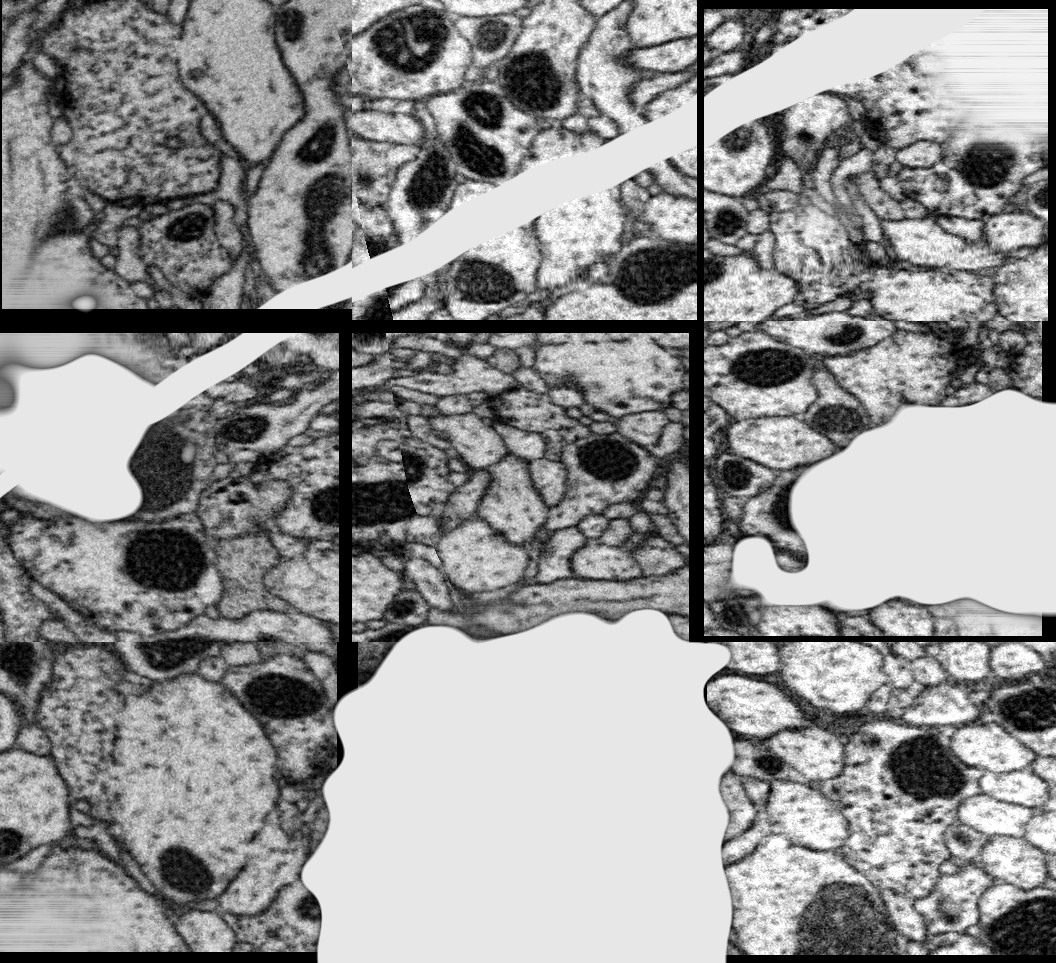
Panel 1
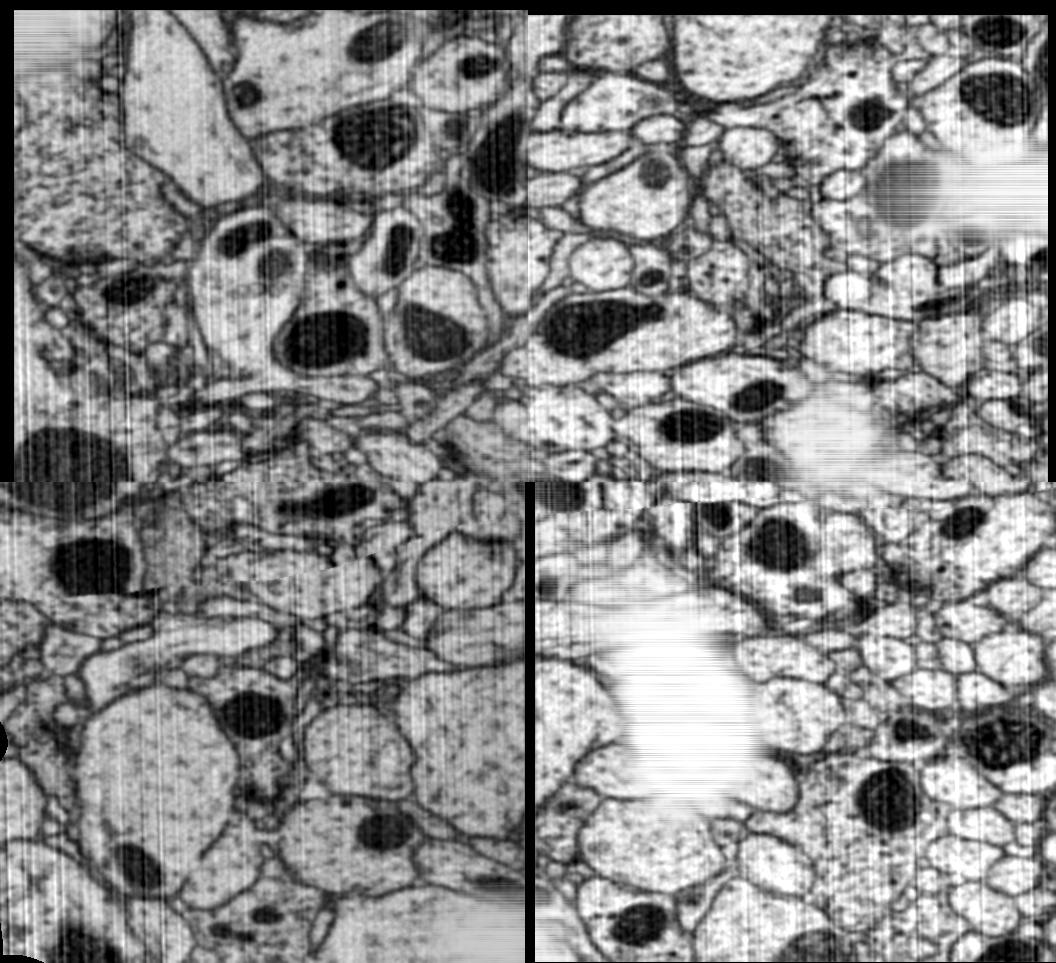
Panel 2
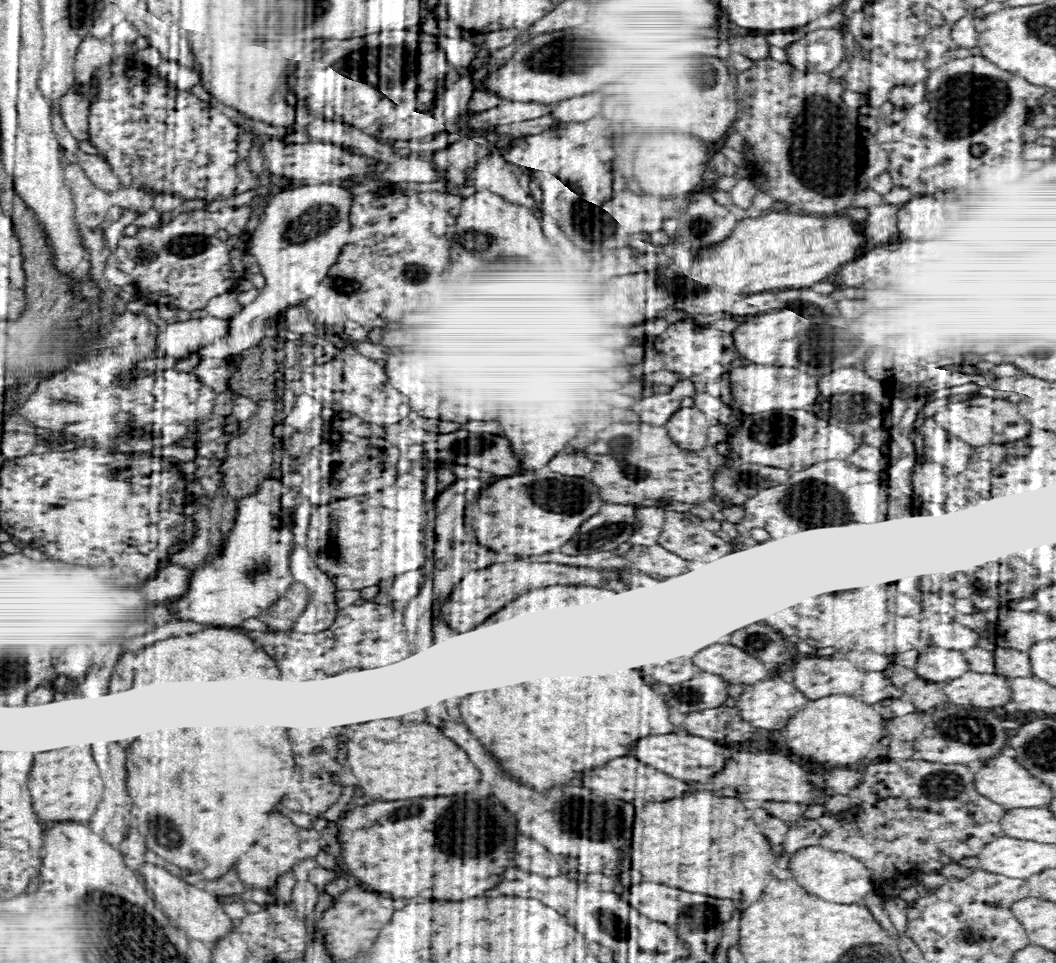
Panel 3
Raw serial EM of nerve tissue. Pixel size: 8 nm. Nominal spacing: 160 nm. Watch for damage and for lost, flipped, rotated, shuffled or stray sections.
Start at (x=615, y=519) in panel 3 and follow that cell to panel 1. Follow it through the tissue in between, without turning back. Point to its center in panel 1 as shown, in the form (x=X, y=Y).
(x=555, y=562)

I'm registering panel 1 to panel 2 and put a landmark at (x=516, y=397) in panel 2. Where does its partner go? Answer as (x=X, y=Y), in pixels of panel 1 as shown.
(x=564, y=357)

